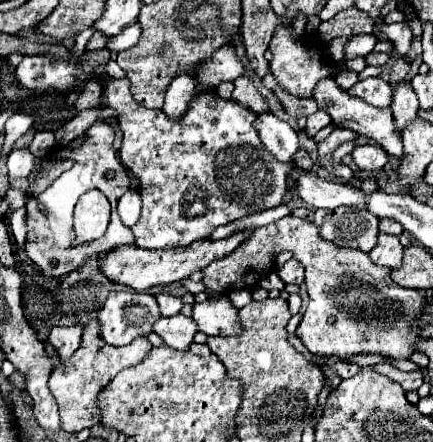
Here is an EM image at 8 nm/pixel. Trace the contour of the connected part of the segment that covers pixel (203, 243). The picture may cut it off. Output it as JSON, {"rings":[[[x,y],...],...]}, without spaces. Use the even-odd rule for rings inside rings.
{"rings":[[[236,232],[224,240],[196,240],[194,244],[186,248],[166,248],[162,252],[158,250],[142,250],[136,244],[130,246],[118,246],[110,252],[98,254],[98,270],[112,282],[116,284],[126,284],[136,290],[146,290],[150,286],[160,286],[160,284],[172,284],[178,280],[188,278],[192,272],[208,266],[212,260],[228,256],[240,242],[244,242],[248,236],[242,236],[242,232]]]}

